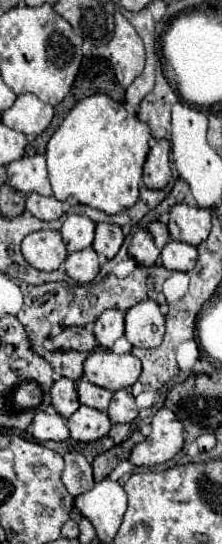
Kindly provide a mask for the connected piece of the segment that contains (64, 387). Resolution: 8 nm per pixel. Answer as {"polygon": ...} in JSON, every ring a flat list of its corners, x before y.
{"polygon":[[60,378,52,384,52,406,56,408,58,414,62,414,64,418,72,416,76,412,76,408,80,408,80,400,78,400,78,392,76,392,76,384,70,378]]}

